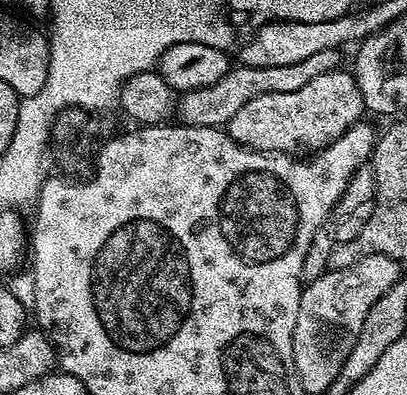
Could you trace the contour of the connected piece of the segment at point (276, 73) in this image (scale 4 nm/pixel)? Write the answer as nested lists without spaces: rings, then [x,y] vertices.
[[[325,49],[309,56],[308,59],[296,64],[287,64],[272,68],[253,68],[242,64],[234,65],[231,70],[207,88],[186,91],[179,99],[175,108],[178,121],[182,125],[195,127],[224,127],[237,114],[242,105],[258,96],[269,95],[273,92],[295,92],[303,88],[317,76],[330,74],[341,65],[342,51],[340,49]]]

